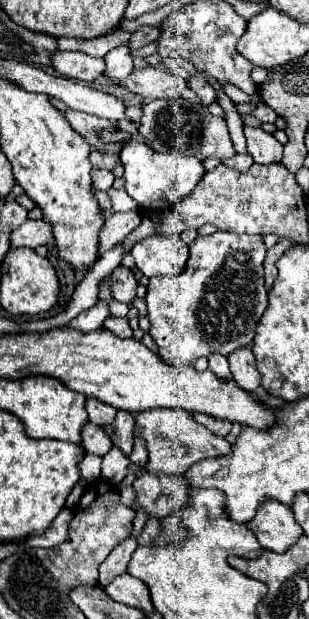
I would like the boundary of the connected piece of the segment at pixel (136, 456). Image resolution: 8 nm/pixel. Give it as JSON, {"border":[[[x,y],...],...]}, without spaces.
{"border":[[[135,438],[135,446],[133,446],[133,452],[131,452],[129,460],[131,460],[133,464],[145,464],[145,462],[147,462],[145,444],[141,444],[141,440],[137,440],[137,438]]]}

